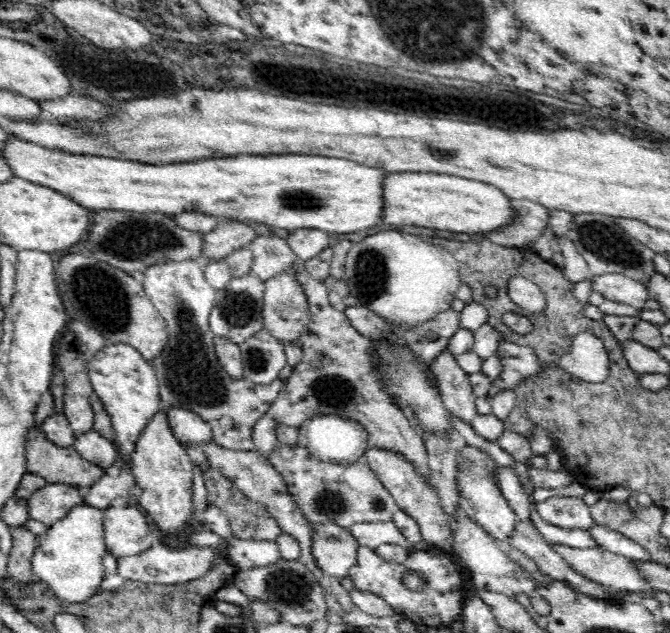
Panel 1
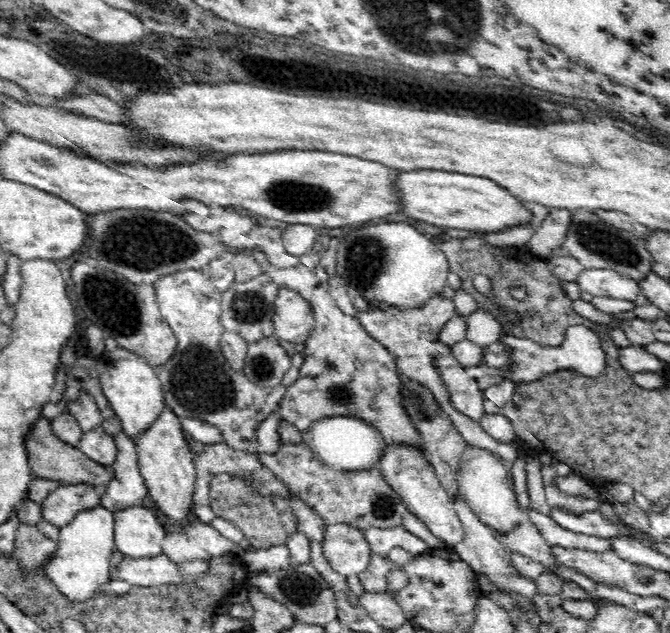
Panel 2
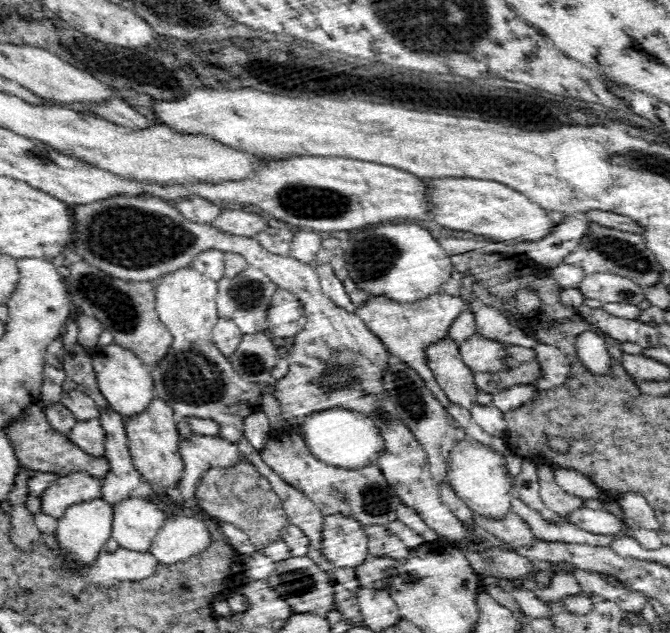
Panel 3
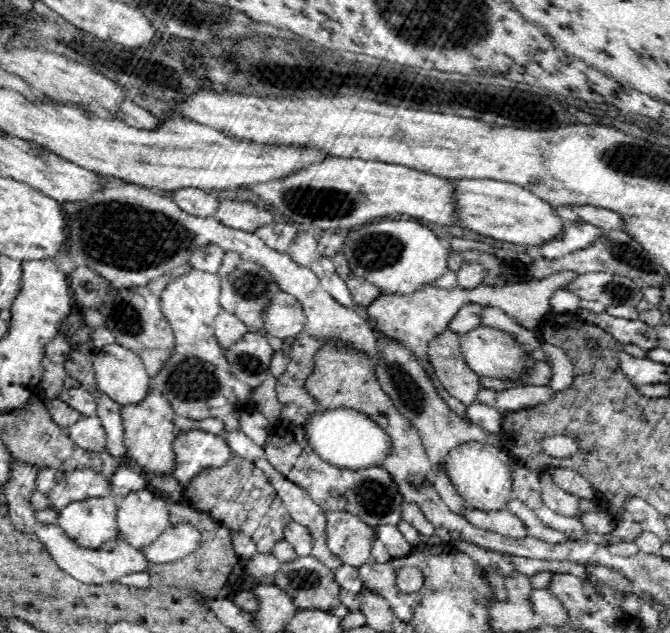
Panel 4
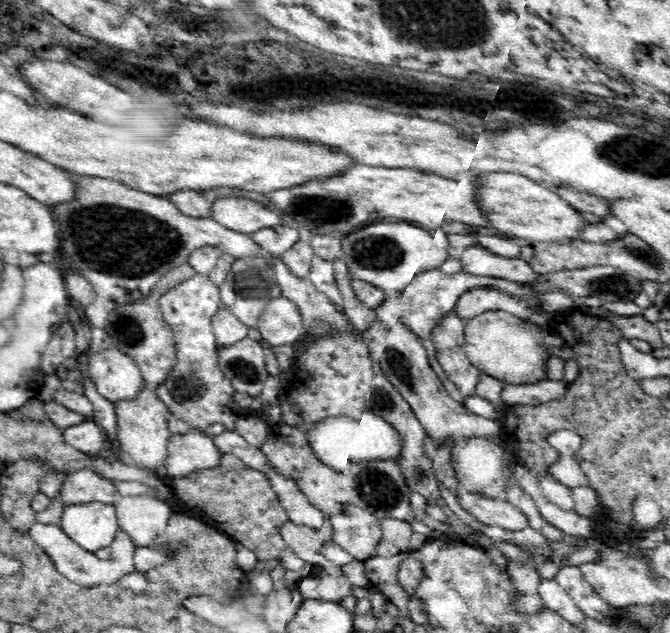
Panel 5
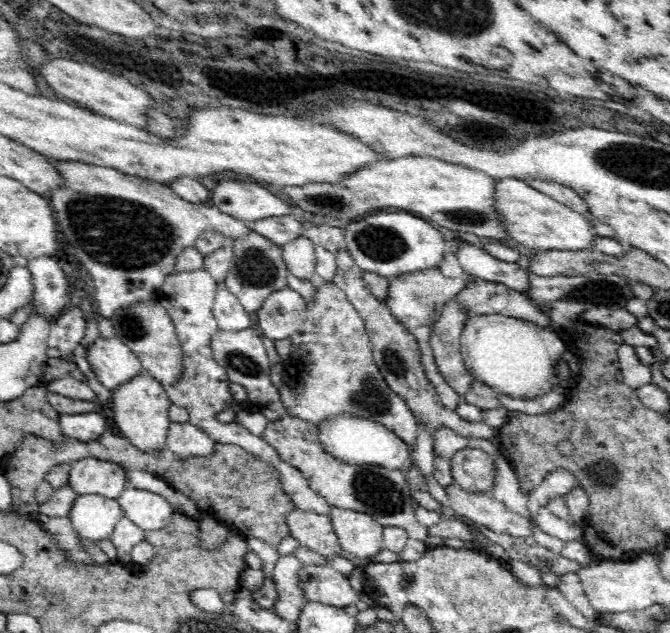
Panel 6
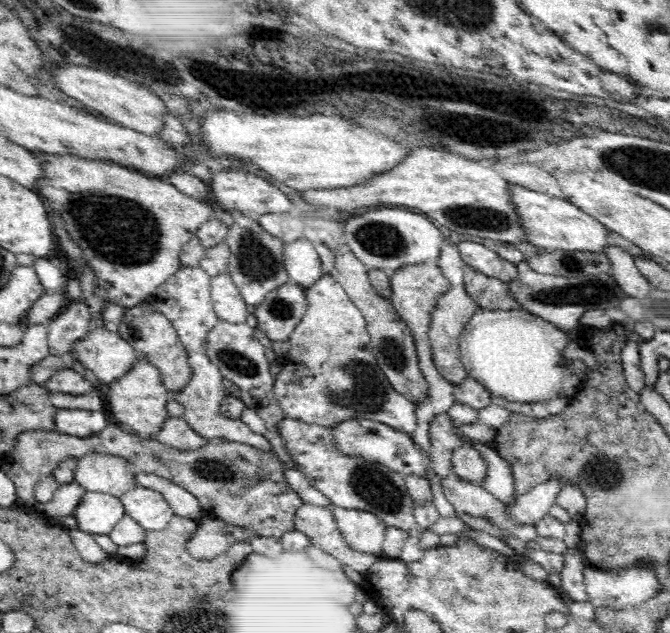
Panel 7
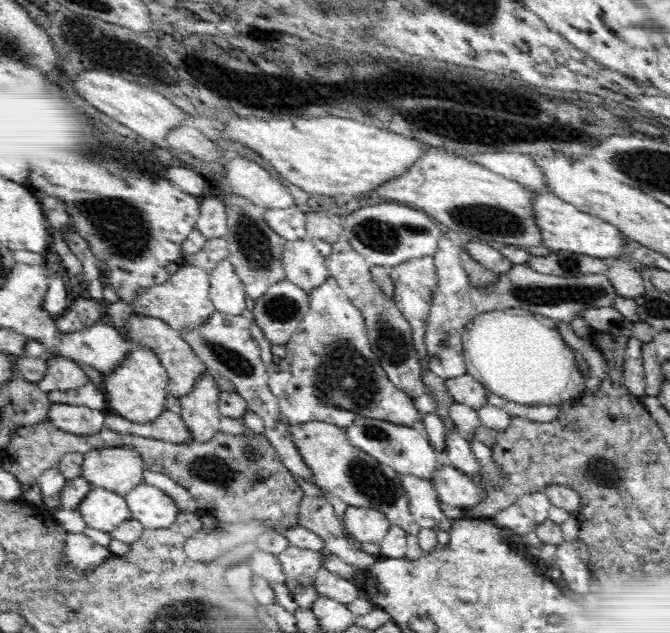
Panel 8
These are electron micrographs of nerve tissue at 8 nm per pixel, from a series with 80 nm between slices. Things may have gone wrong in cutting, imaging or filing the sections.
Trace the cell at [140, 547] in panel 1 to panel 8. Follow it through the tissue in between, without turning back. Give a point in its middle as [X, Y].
[155, 508]

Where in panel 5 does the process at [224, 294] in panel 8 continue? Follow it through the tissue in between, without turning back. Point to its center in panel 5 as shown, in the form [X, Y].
[228, 328]

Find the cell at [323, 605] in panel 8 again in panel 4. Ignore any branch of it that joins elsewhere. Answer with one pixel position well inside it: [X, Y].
[313, 632]

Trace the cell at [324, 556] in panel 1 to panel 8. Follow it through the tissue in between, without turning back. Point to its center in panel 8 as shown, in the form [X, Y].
[369, 526]

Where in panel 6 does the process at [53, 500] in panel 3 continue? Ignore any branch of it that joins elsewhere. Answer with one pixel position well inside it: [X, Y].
[91, 475]

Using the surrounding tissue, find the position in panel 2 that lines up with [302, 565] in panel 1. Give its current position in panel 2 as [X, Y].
[309, 570]

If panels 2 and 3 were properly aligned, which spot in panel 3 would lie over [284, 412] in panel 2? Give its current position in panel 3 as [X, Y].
[277, 407]

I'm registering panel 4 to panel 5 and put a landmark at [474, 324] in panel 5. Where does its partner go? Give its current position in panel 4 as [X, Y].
[472, 330]

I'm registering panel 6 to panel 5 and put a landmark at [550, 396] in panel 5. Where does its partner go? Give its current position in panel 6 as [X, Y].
[548, 402]

